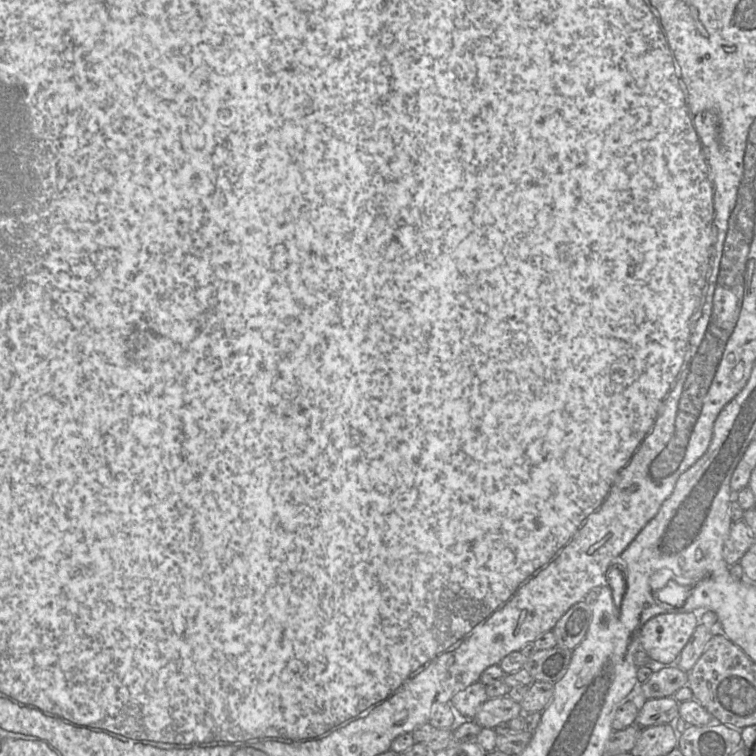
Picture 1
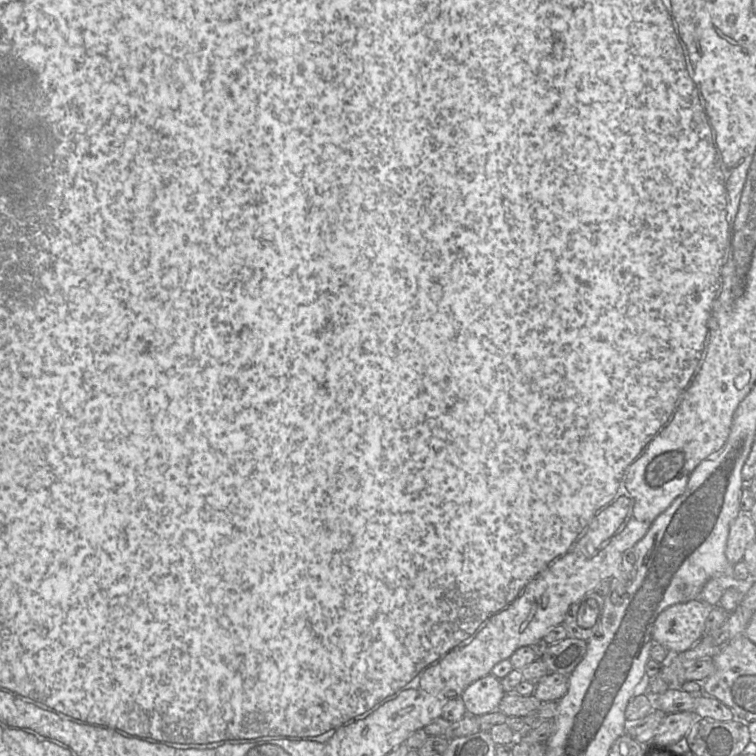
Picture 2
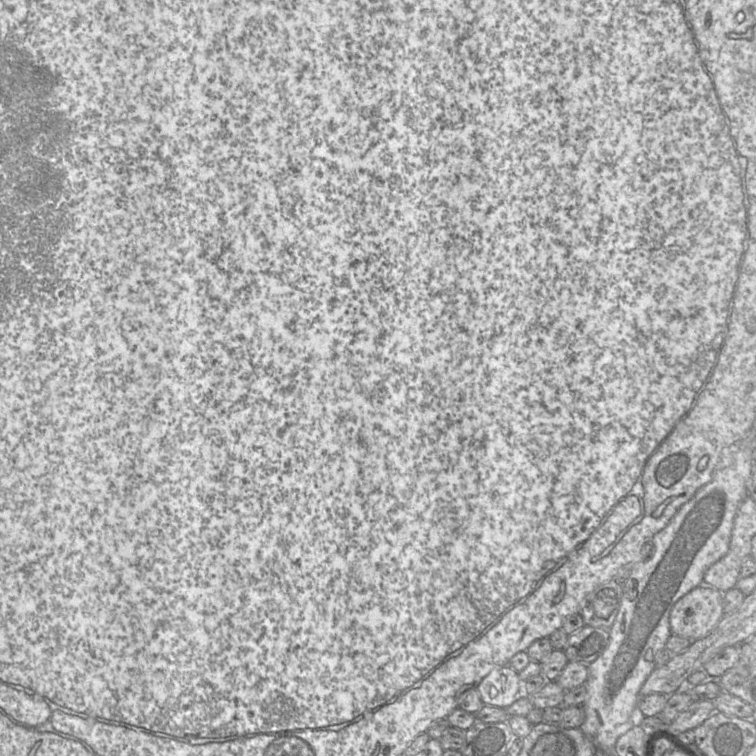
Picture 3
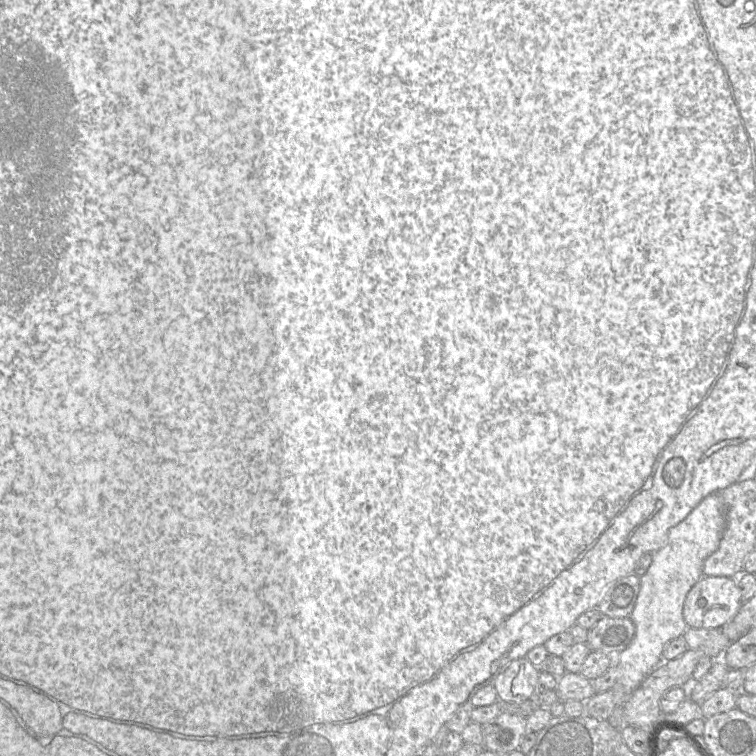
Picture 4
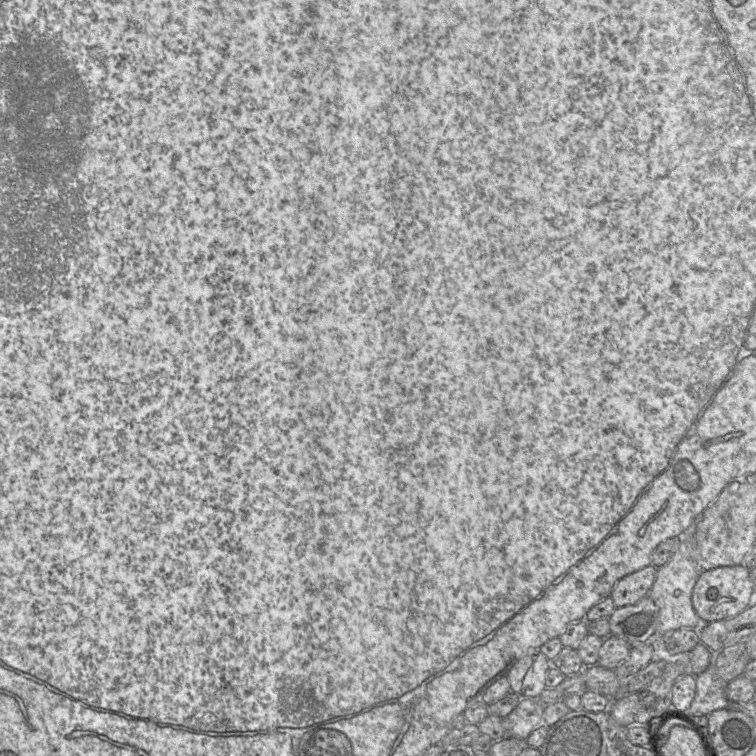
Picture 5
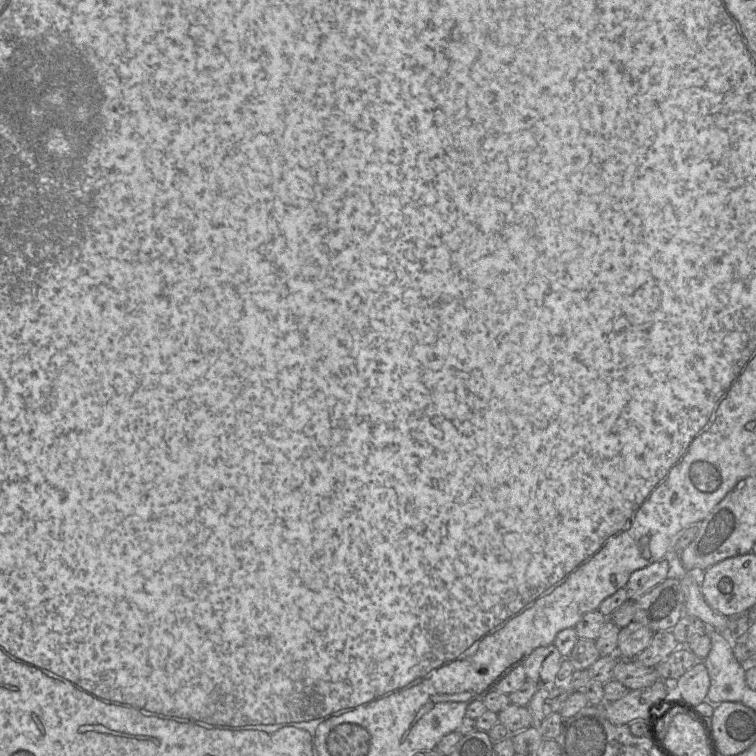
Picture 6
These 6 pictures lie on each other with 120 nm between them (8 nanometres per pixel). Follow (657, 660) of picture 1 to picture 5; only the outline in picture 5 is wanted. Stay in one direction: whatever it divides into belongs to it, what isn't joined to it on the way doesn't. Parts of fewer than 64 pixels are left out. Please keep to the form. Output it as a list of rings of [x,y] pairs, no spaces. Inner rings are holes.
[[[742,564],[701,571],[692,592],[693,608],[705,622],[732,618],[745,610],[754,600],[750,570]]]

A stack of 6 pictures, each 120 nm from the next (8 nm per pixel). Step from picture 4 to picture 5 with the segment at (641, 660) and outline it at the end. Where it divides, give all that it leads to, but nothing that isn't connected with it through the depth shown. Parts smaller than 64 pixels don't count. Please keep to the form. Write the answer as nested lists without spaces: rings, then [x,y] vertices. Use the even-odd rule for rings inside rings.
[[[695,522],[679,537],[681,543],[678,550],[666,564],[658,567],[656,579],[647,595],[658,608],[656,634],[660,636],[679,628],[700,629],[704,624],[710,623],[703,621],[697,615],[692,604],[692,592],[701,572],[695,547]]]

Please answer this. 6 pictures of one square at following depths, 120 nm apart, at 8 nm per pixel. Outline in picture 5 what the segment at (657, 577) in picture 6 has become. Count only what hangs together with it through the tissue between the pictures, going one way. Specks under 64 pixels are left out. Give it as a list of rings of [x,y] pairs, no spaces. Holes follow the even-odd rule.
[[[648,565],[621,578],[610,595],[615,607],[635,604],[647,596],[656,579],[657,569],[658,567]]]

